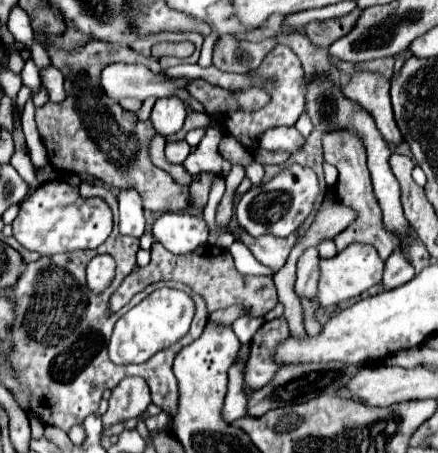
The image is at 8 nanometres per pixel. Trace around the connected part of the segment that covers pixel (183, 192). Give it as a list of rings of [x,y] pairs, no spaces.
[[[89,41],[85,47],[63,51],[49,43],[45,49],[51,63],[65,75],[67,97],[63,103],[45,103],[37,109],[35,121],[41,141],[47,149],[49,165],[57,171],[77,175],[93,175],[115,189],[135,189],[143,199],[143,209],[167,213],[189,207],[189,187],[179,185],[167,171],[157,169],[149,159],[149,147],[157,131],[147,121],[139,121],[135,113],[125,111],[117,101],[101,91],[101,71],[119,61],[143,61],[143,57],[119,43]]]

